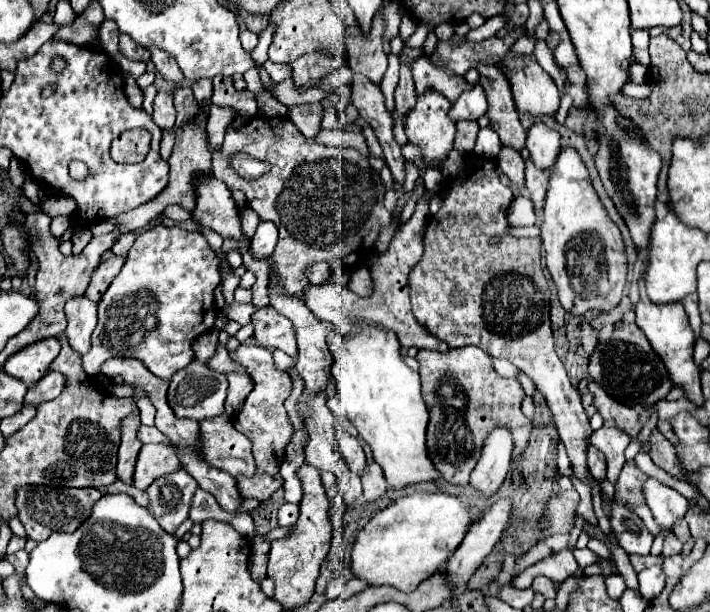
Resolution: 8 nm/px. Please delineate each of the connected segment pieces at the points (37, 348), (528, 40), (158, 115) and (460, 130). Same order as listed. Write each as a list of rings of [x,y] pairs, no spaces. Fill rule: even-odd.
[[[45,338],[11,354],[5,360],[3,370],[13,378],[23,380],[27,386],[33,386],[47,372],[49,364],[57,358],[57,354],[59,354],[57,338]]]
[[[521,35],[513,45],[513,52],[518,54],[532,54],[535,48],[536,39],[530,36]]]
[[[157,92],[157,98],[153,102],[153,122],[159,128],[173,128],[175,124],[175,106],[173,106],[173,98],[167,92]]]
[[[461,120],[457,122],[457,136],[455,136],[455,150],[471,152],[475,146],[475,138],[479,132],[479,124],[475,120]]]

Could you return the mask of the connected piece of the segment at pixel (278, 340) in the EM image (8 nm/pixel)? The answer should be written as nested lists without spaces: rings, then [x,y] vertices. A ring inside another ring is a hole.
[[[263,306],[251,316],[253,324],[253,338],[259,346],[269,350],[283,350],[289,356],[295,358],[297,346],[295,346],[295,332],[287,318],[283,318],[273,306]]]

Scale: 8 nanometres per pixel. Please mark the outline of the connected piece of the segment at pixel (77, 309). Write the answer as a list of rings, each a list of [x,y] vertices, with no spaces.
[[[85,294],[73,296],[65,304],[65,316],[67,316],[67,338],[71,342],[71,348],[79,354],[85,354],[91,344],[91,332],[97,326],[97,304],[89,300]]]

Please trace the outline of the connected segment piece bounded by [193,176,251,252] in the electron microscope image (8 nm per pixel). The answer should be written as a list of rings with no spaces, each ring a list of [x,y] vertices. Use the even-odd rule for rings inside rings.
[[[211,176],[211,182],[203,182],[203,186],[199,186],[199,214],[193,212],[193,218],[219,232],[223,238],[247,244],[247,252],[251,252],[251,238],[247,238],[241,228],[239,210],[231,190],[215,176]]]

